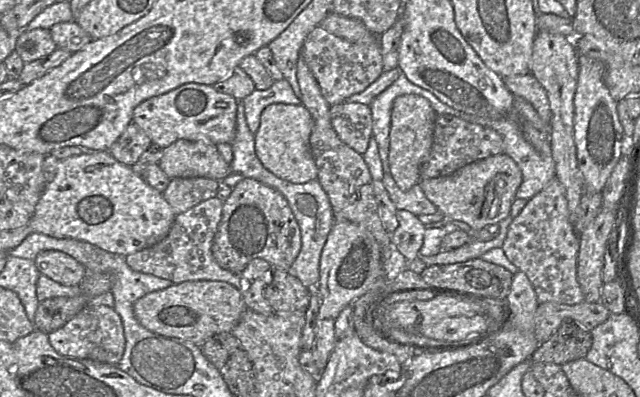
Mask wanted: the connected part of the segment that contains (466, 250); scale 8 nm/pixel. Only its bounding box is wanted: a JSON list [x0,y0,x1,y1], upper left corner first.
[420,217,512,266]

